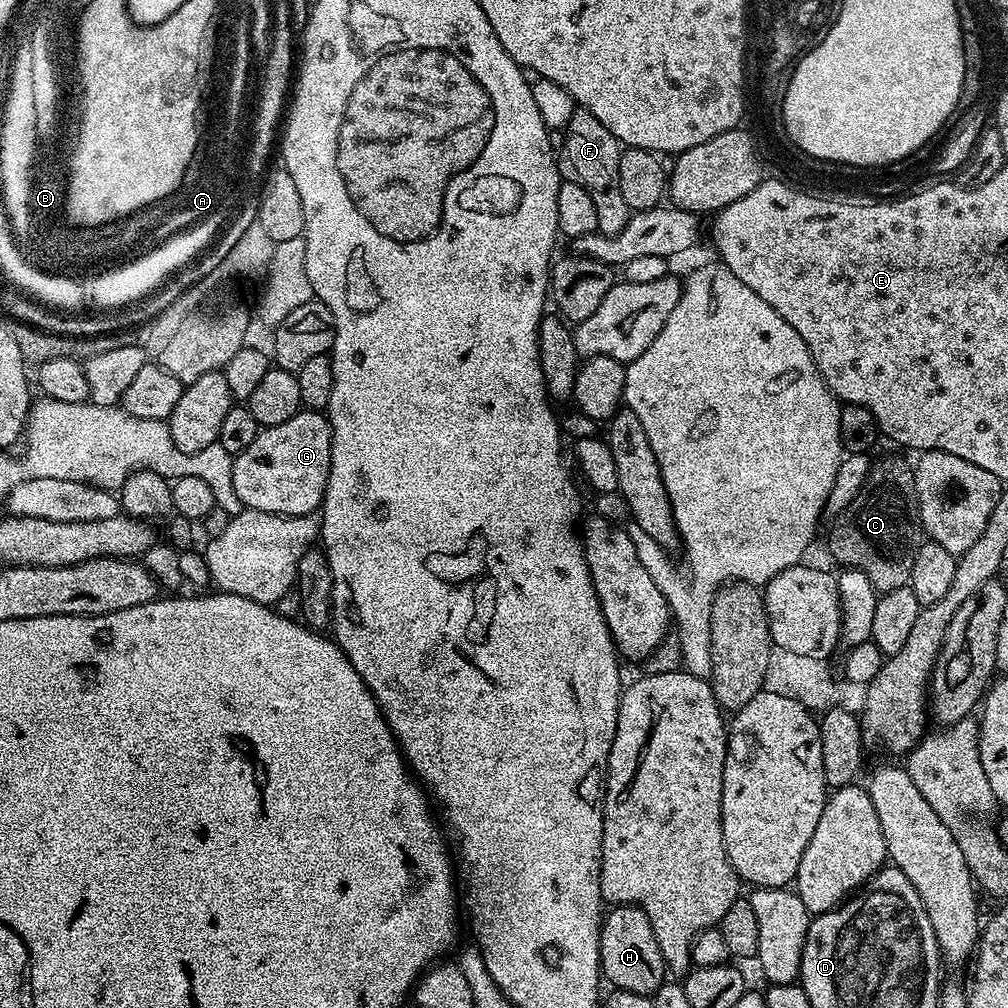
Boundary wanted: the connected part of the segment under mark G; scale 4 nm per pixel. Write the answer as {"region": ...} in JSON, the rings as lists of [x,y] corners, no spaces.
{"region":[[[301,410],[294,418],[278,422],[278,426],[261,428],[260,433],[233,459],[234,490],[242,498],[245,508],[272,512],[275,516],[311,516],[323,505],[326,482],[330,478],[330,446],[332,427],[324,412]]]}

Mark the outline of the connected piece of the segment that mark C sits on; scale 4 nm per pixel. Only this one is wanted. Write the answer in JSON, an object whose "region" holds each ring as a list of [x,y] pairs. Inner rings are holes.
{"region":[[[888,456],[871,465],[868,477],[854,502],[842,510],[831,521],[832,529],[828,532],[828,552],[844,568],[857,568],[870,578],[877,593],[883,594],[903,588],[911,581],[914,570],[914,558],[921,546],[921,529],[918,527],[918,513],[916,510],[916,487],[914,486],[915,467],[907,464],[900,456]]]}

